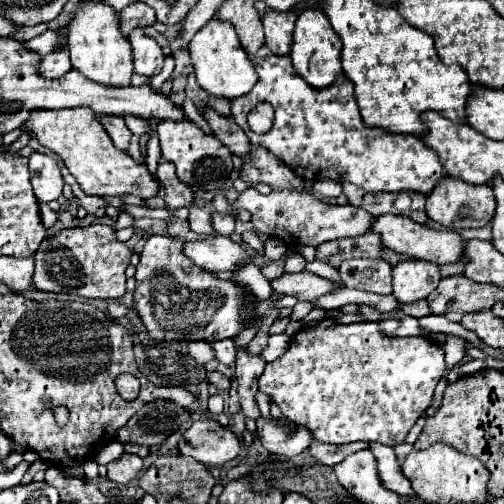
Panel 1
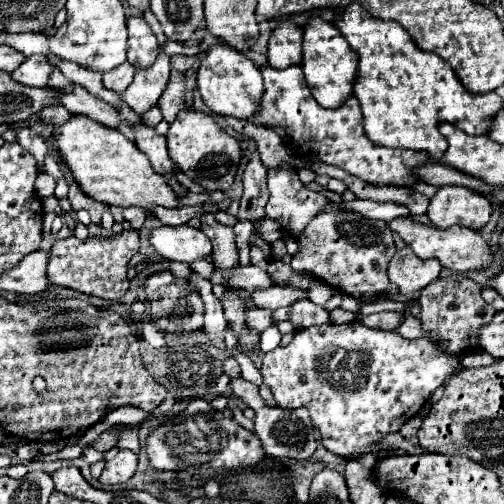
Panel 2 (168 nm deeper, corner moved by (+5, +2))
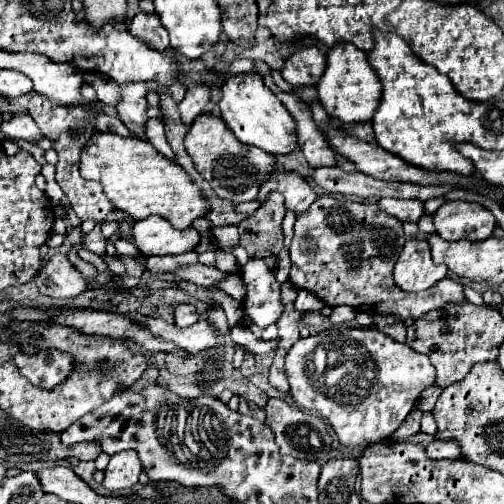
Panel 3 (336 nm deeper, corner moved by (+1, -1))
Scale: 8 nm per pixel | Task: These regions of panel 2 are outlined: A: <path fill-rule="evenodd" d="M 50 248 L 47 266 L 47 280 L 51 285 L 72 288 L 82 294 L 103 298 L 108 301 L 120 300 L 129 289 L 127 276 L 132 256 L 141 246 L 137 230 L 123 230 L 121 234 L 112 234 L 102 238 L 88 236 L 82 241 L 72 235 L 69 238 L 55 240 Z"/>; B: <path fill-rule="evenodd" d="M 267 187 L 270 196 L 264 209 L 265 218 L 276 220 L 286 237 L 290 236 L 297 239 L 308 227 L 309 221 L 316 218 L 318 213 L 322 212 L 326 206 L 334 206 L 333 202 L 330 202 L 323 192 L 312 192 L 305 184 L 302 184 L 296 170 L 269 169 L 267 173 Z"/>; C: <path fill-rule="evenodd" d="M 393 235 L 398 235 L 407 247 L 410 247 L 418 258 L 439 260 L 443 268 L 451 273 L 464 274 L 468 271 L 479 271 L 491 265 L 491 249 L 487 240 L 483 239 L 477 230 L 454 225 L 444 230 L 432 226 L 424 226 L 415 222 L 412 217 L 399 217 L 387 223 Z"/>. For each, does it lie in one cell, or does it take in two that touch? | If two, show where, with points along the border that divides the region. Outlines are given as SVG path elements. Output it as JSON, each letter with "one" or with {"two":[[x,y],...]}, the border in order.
{"A":"one","B":"one","C":"one"}

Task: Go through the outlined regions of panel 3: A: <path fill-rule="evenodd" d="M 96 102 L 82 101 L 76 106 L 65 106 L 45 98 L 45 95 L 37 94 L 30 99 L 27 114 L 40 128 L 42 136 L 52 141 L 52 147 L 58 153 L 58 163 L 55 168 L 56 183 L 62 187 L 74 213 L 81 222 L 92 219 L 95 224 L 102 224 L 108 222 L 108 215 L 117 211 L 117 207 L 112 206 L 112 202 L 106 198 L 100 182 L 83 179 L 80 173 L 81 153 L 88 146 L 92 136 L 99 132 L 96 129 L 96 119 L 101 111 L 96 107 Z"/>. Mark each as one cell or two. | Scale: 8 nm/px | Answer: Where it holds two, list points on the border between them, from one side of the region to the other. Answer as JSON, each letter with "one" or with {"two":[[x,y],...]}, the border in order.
{"A":"one"}

